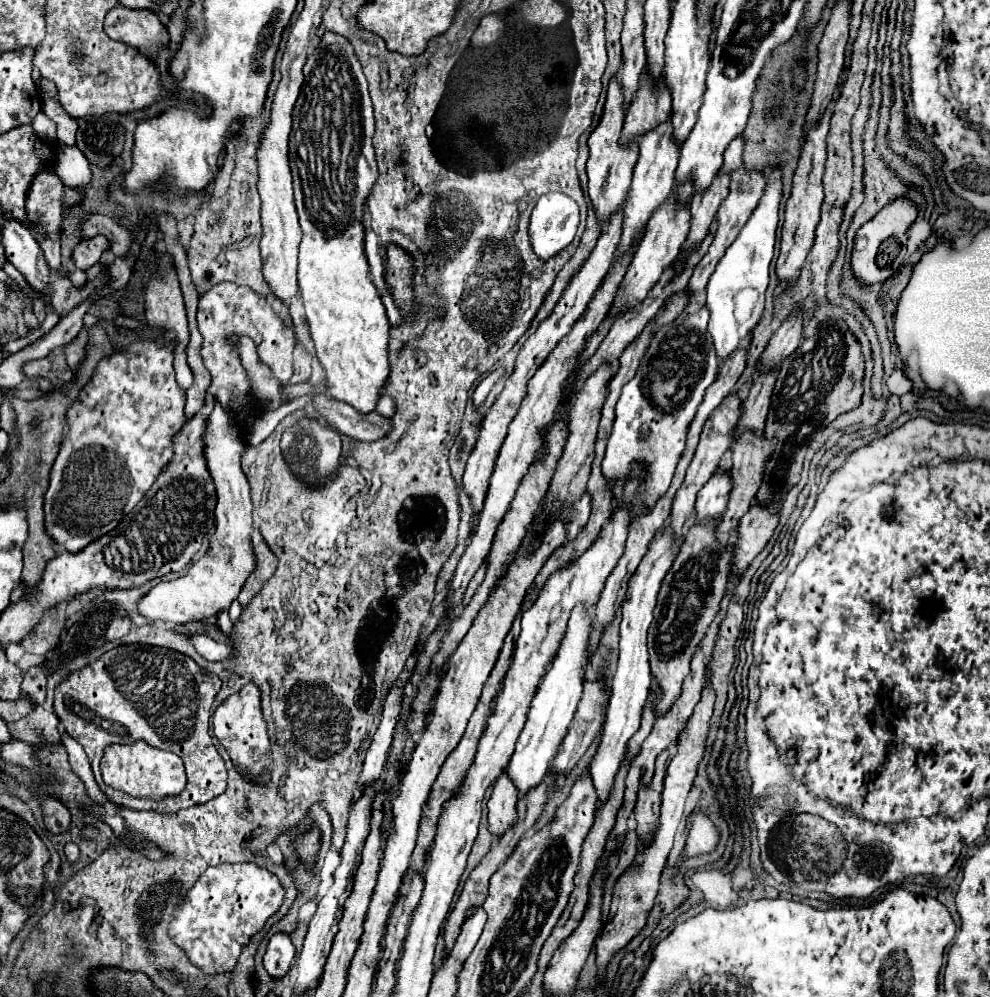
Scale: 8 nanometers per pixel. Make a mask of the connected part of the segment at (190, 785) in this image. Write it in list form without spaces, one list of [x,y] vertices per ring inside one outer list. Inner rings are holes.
[[[123,644],[107,650],[101,658],[81,670],[71,672],[55,688],[55,712],[67,734],[83,746],[95,780],[111,802],[131,810],[169,814],[213,800],[227,786],[225,762],[209,736],[209,710],[219,690],[219,676],[203,672],[191,658],[179,652],[157,646]],[[137,740],[181,756],[187,774],[187,786],[183,792],[163,800],[149,800],[129,796],[103,784],[99,762],[105,748],[111,744],[135,744]]]

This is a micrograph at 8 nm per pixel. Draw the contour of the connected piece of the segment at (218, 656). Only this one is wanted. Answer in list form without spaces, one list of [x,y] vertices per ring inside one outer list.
[[[193,634],[189,640],[195,646],[197,654],[201,654],[209,662],[231,660],[231,644],[227,638],[217,640],[211,634]]]

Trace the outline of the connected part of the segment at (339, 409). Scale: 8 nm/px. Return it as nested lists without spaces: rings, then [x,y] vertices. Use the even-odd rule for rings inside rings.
[[[325,394],[315,396],[313,406],[315,412],[319,412],[319,416],[327,416],[327,422],[349,438],[361,442],[375,442],[391,432],[391,420],[381,416],[379,412],[359,416],[349,404],[331,400]]]

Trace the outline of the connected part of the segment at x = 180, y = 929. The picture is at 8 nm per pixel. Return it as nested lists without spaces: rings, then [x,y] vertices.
[[[253,862],[219,864],[207,868],[183,896],[169,920],[169,938],[203,974],[225,974],[237,964],[249,940],[281,908],[285,890],[279,878]]]

